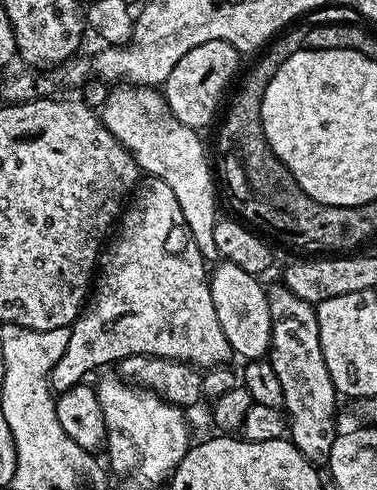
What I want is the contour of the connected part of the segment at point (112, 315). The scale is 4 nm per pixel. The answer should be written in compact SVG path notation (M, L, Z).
M142 178L104 248L85 306L76 321L70 324L67 349L49 374L49 386L54 394L66 392L82 382L86 378L85 373L103 365L112 366L131 355L161 356L198 369L228 364L233 354L219 325L208 276L207 261L199 253L199 247L187 229L175 193L158 178Z

